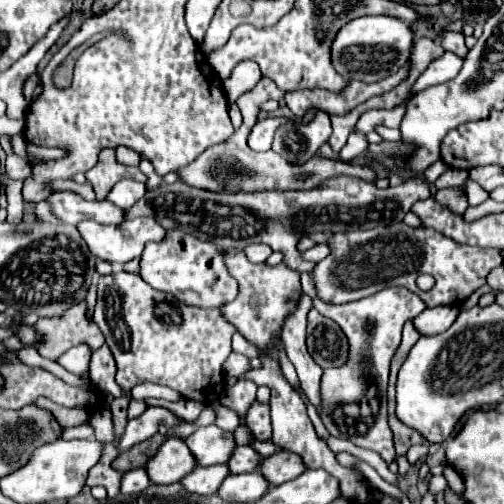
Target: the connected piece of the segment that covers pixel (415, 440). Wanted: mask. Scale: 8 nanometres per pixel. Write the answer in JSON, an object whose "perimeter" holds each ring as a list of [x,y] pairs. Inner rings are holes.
{"perimeter":[[[388,402],[388,420],[390,420],[392,432],[394,432],[394,442],[396,442],[396,454],[398,456],[406,454],[412,444],[428,446],[428,440],[424,440],[424,436],[420,432],[416,432],[414,428],[408,428],[406,424],[402,426],[396,418],[398,418],[396,416],[396,402]]]}

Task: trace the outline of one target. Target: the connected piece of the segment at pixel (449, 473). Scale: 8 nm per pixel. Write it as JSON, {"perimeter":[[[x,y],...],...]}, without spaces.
{"perimeter":[[[446,464],[443,466],[443,475],[454,492],[457,494],[461,494],[463,492],[463,480],[451,467]]]}

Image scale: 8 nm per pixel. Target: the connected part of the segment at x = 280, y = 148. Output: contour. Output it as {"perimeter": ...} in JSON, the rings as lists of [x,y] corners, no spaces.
{"perimeter":[[[318,112],[318,116],[308,124],[288,124],[276,130],[272,150],[282,158],[288,158],[290,164],[304,164],[318,152],[330,134],[330,116],[326,112]]]}

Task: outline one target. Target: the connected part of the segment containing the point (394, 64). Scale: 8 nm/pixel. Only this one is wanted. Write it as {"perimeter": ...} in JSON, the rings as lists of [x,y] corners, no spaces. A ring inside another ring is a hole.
{"perimeter":[[[362,16],[348,22],[336,36],[336,42],[332,44],[332,64],[350,80],[378,82],[376,78],[384,80],[406,66],[412,54],[412,44],[414,32],[408,22],[394,16]]]}

